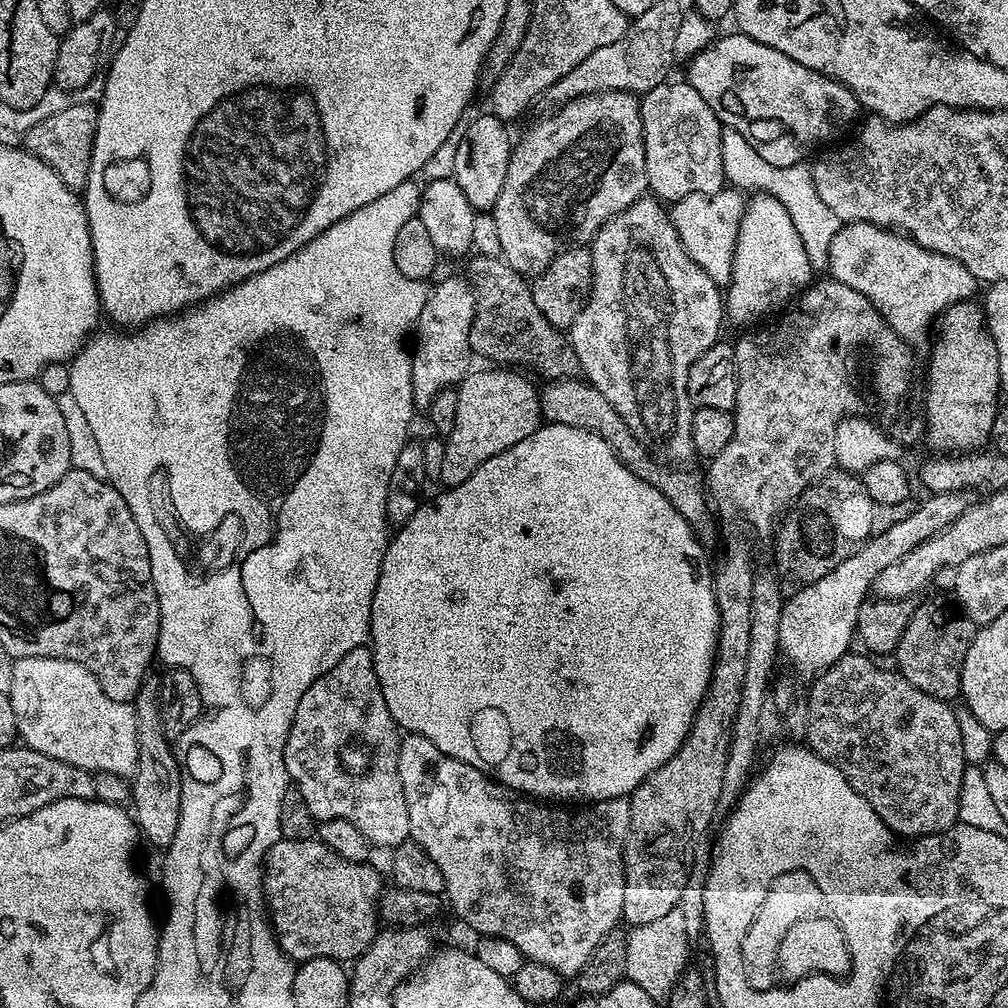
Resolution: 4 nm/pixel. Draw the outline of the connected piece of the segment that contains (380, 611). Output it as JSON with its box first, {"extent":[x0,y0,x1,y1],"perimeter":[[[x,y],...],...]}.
{"extent":[370,423,720,802],"perimeter":[[[545,423],[538,430],[534,430],[534,434],[522,438],[522,442],[510,446],[510,450],[502,450],[502,454],[494,454],[494,458],[486,458],[486,462],[482,462],[482,466],[478,466],[474,474],[466,478],[466,482],[453,488],[440,490],[433,500],[425,499],[420,509],[405,524],[399,525],[389,539],[388,548],[382,558],[382,570],[378,578],[378,586],[374,590],[370,614],[372,623],[370,651],[374,670],[378,674],[378,686],[382,690],[382,698],[386,698],[386,710],[390,710],[392,721],[395,722],[397,729],[434,742],[434,746],[438,746],[442,754],[450,754],[450,758],[458,758],[478,770],[487,772],[493,780],[529,798],[539,798],[544,802],[595,802],[631,797],[632,791],[647,776],[654,774],[654,770],[662,767],[682,746],[682,742],[688,737],[688,732],[692,728],[696,711],[704,701],[704,695],[708,693],[712,664],[716,661],[716,639],[720,633],[720,615],[714,591],[714,572],[711,567],[708,569],[708,556],[704,552],[707,552],[705,545],[696,539],[696,534],[688,525],[688,520],[682,518],[682,514],[678,514],[678,510],[674,510],[674,506],[670,506],[668,499],[654,486],[650,486],[650,482],[638,478],[638,474],[631,472],[616,457],[614,450],[610,450],[610,446],[606,446],[606,442],[598,438],[598,434],[585,428]]]}

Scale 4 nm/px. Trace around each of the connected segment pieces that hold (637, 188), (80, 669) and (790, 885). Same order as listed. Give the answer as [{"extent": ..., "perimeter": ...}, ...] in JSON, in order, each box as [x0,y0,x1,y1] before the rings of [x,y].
[{"extent":[490,92,649,278],"perimeter":[[[595,92],[589,96],[580,96],[566,104],[559,105],[553,116],[540,120],[512,149],[510,166],[506,170],[506,182],[502,182],[502,194],[498,194],[498,202],[490,210],[490,215],[498,226],[498,242],[500,256],[514,271],[525,278],[535,278],[546,270],[546,266],[556,257],[557,252],[564,251],[566,246],[587,245],[607,220],[613,220],[622,210],[626,210],[636,200],[641,199],[649,191],[648,175],[644,165],[644,135],[642,134],[642,116],[640,100],[630,92]]]},{"extent":[8,658,138,778],"perimeter":[[[19,658],[14,663],[14,679],[8,691],[18,718],[18,736],[27,747],[38,750],[50,758],[70,762],[70,766],[84,768],[87,772],[109,772],[129,778],[135,776],[138,766],[138,730],[136,709],[131,703],[114,702],[106,698],[100,683],[78,662],[62,658]]]},{"extent":[742,872,825,991],"perimeter":[[[787,872],[774,878],[767,892],[766,901],[752,919],[742,942],[743,969],[746,970],[746,978],[752,988],[767,991],[775,985],[778,952],[782,940],[790,932],[792,926],[821,915],[825,906],[824,895],[808,872]]]}]

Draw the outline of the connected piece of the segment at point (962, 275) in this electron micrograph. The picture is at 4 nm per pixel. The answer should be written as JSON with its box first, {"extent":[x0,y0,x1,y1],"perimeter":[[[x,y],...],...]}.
{"extent":[826,222,978,346],"perimeter":[[[858,222],[857,224],[845,223],[834,234],[828,251],[826,265],[831,279],[850,286],[850,290],[858,290],[878,310],[878,314],[892,329],[907,343],[919,346],[928,336],[928,331],[933,331],[938,317],[950,306],[963,300],[972,300],[975,297],[978,281],[962,262],[934,250],[926,250],[917,240],[911,240],[899,230],[880,228],[876,224]]]}

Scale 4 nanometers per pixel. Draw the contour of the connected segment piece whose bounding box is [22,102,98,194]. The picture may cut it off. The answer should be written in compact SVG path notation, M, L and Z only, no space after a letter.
M69 102L66 110L58 110L58 114L50 114L50 118L42 118L42 122L30 126L22 136L23 147L51 166L58 174L58 178L62 178L64 185L77 194L83 193L86 186L97 111L95 103Z

